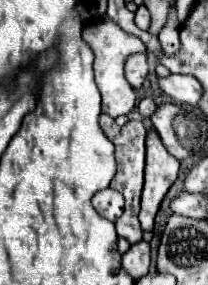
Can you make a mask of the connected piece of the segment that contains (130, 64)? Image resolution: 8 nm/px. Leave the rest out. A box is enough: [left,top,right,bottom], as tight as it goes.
[124,53,148,89]

